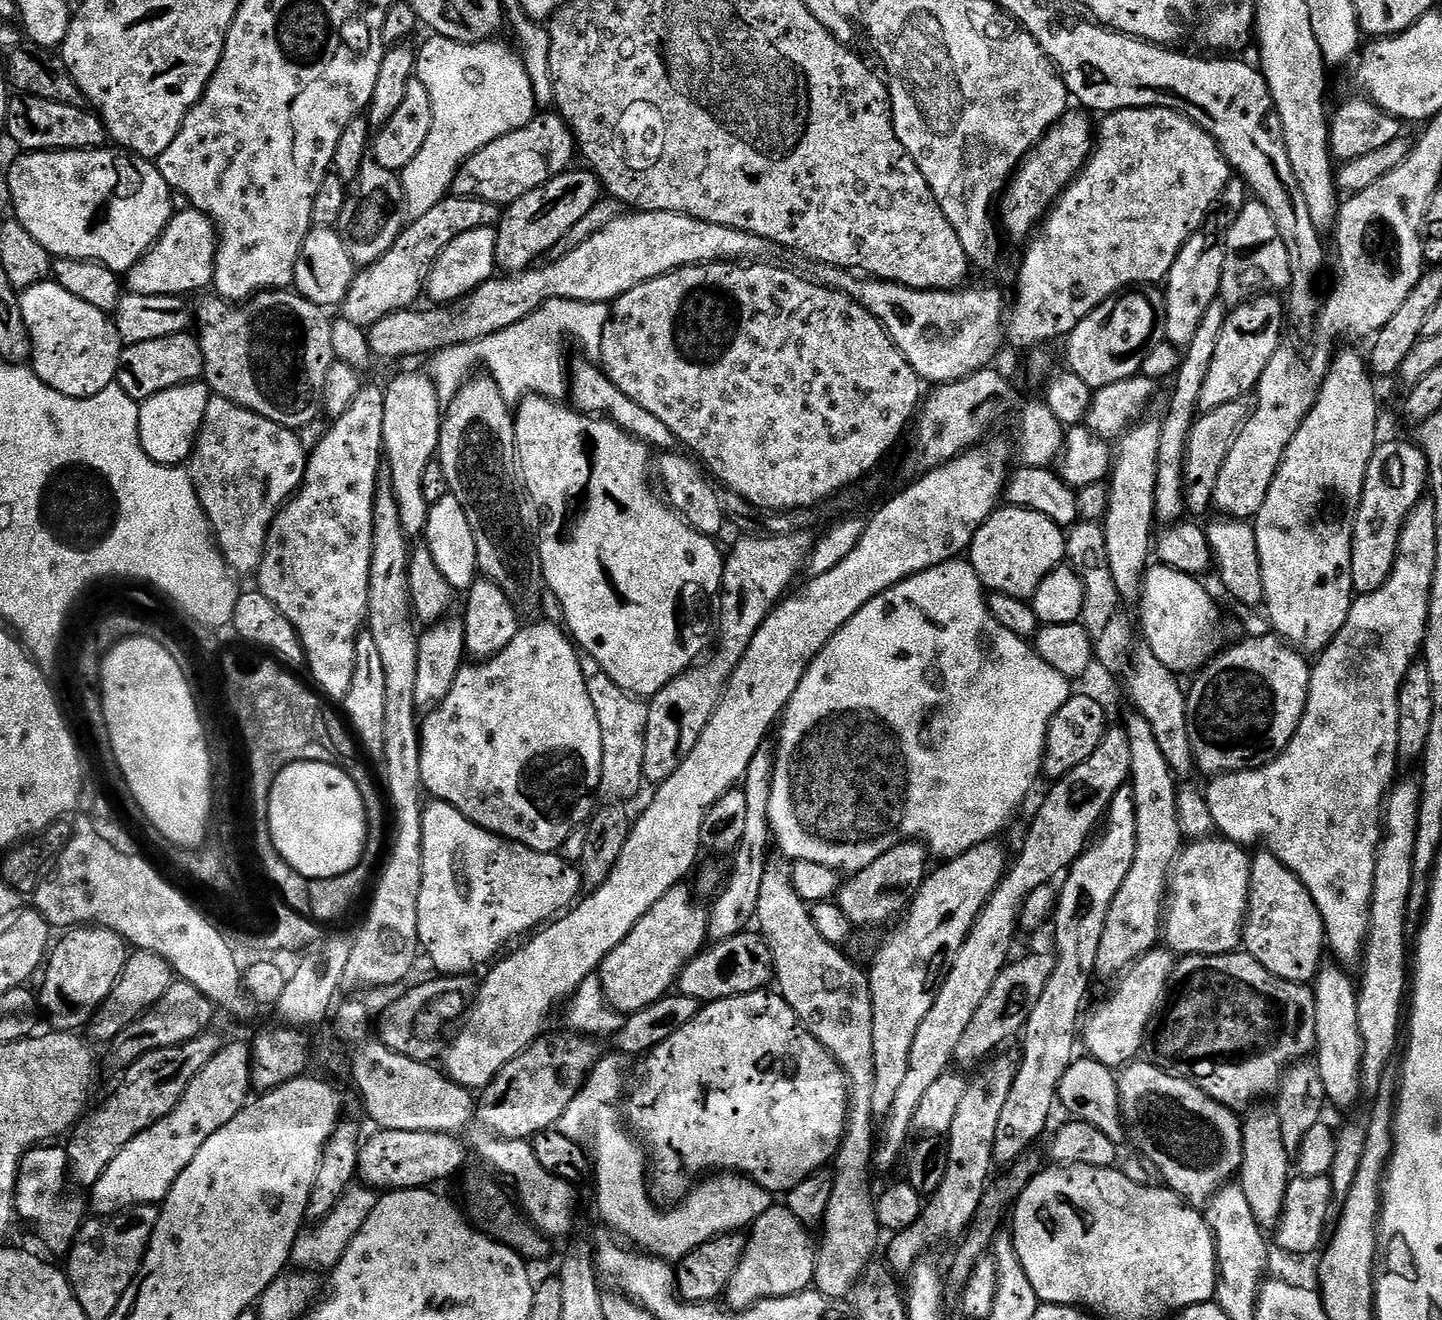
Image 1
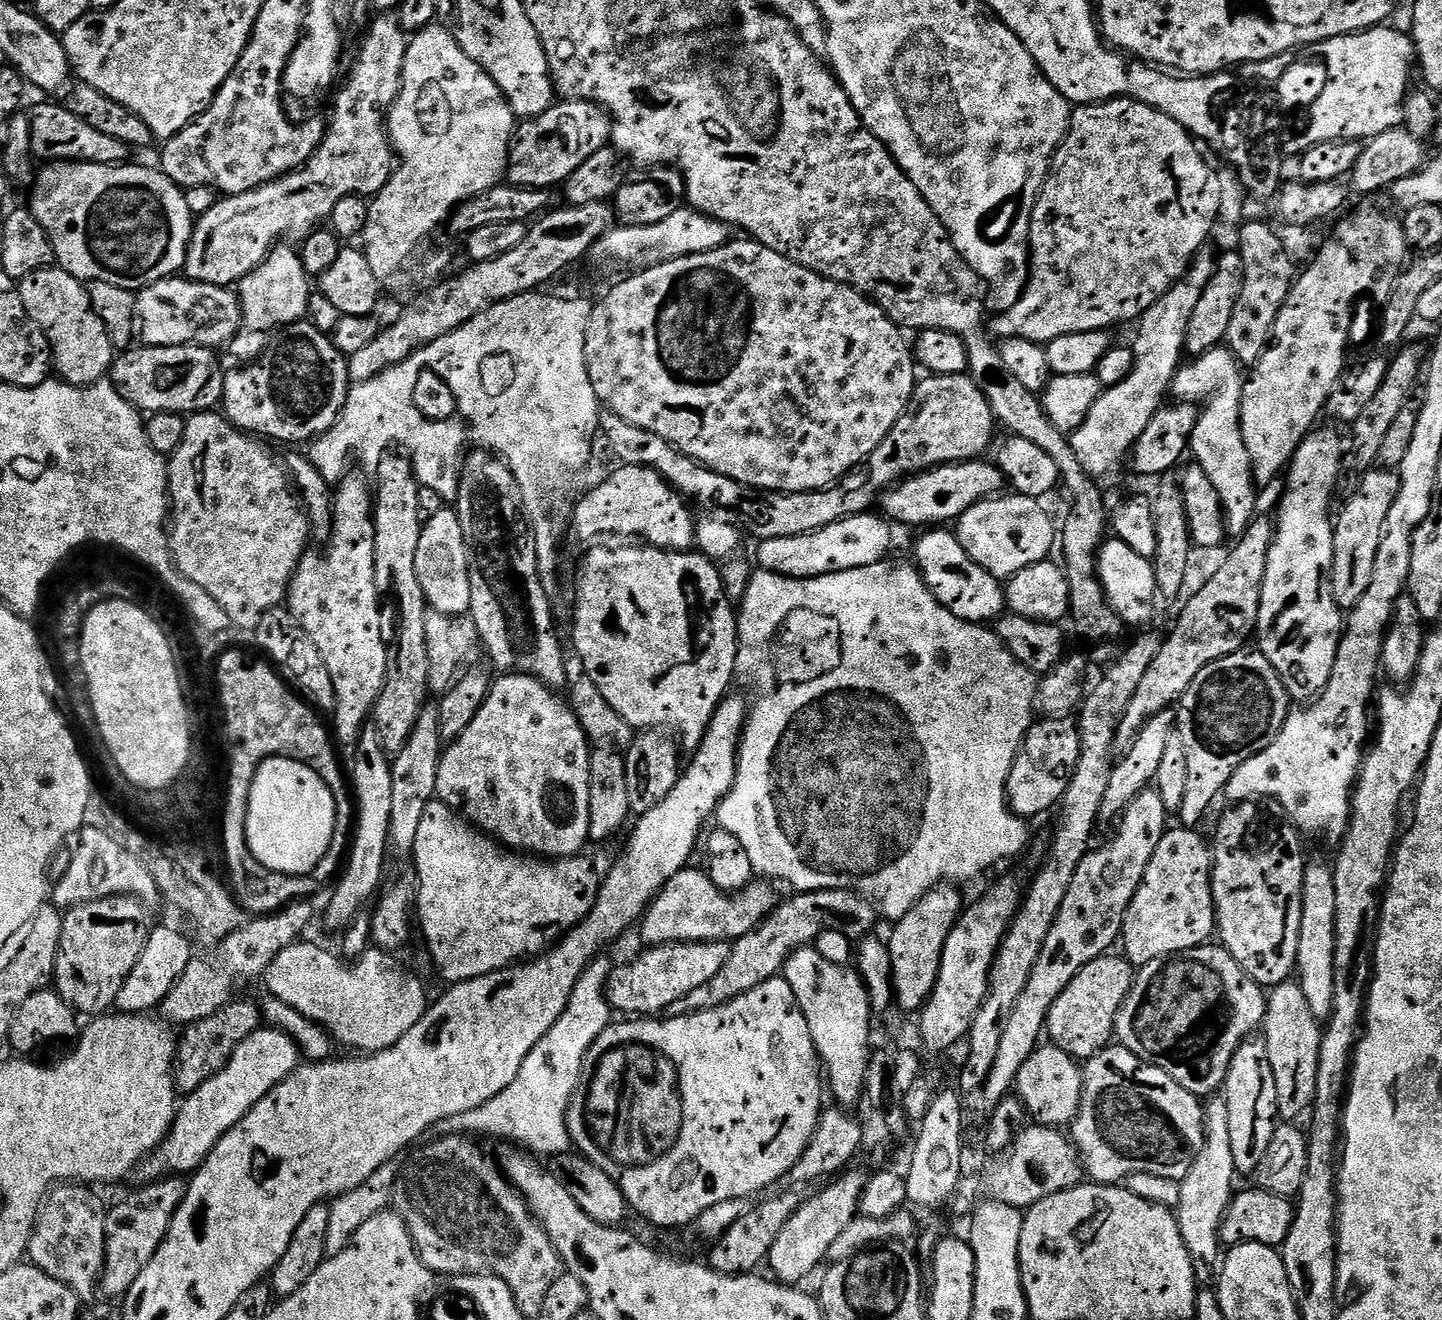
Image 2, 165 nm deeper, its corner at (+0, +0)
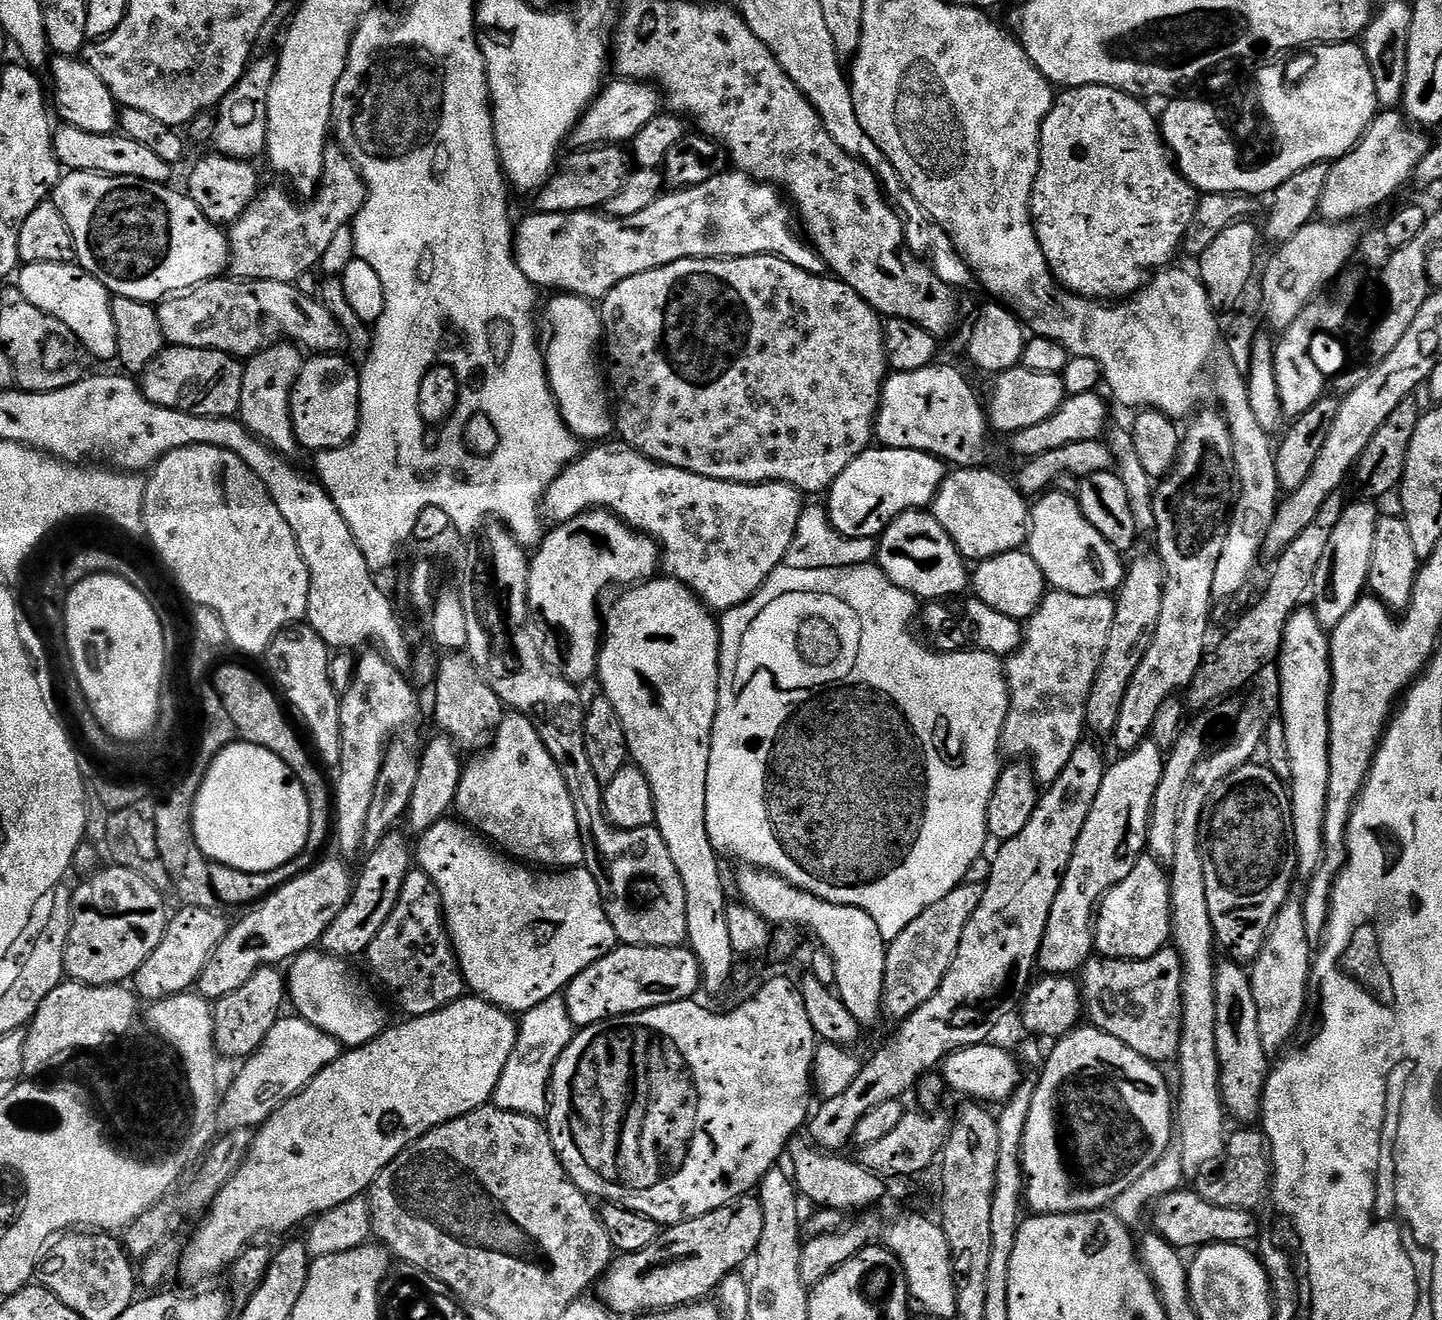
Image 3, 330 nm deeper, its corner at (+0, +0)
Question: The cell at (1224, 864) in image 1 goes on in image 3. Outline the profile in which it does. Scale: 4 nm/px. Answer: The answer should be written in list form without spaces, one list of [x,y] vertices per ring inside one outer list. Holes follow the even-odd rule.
[[[1145,854],[1134,870],[1102,897],[1094,917],[1094,948],[1109,960],[1145,960],[1161,952],[1171,939],[1170,876],[1155,856]]]

